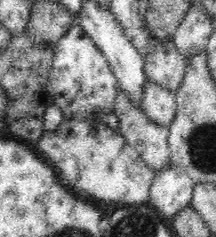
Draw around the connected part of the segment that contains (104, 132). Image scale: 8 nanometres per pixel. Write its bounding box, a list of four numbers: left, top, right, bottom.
[36,118,153,204]

